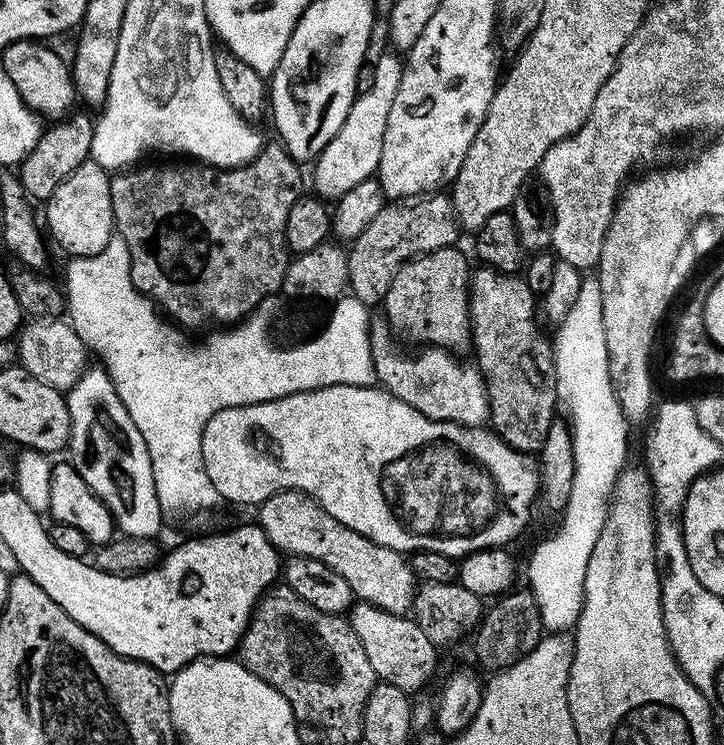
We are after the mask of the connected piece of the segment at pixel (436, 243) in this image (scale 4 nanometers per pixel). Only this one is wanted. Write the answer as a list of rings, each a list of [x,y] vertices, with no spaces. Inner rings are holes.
[[[429,194],[407,202],[388,202],[382,210],[378,210],[374,222],[370,222],[370,226],[366,226],[366,230],[362,230],[347,249],[347,287],[351,295],[369,306],[383,305],[386,290],[390,290],[390,282],[394,282],[394,274],[398,274],[406,261],[457,243],[462,229],[456,211],[452,209],[451,199],[440,195],[444,194]]]

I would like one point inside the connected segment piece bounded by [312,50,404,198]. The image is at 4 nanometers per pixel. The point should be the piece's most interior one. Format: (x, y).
(353, 155)

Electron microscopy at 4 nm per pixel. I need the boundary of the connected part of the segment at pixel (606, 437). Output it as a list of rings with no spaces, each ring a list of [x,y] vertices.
[[[590,274],[581,279],[574,304],[556,328],[556,336],[552,338],[556,398],[561,405],[568,407],[567,419],[574,446],[574,482],[568,505],[559,517],[560,529],[553,534],[552,540],[542,541],[528,560],[526,583],[536,598],[543,627],[549,633],[575,629],[584,605],[586,566],[608,517],[612,490],[626,464],[626,421],[609,374],[609,351],[606,350],[605,326],[602,324],[602,292],[597,275]]]

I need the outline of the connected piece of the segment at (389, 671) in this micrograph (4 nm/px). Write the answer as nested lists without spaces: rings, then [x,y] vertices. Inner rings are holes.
[[[356,602],[350,609],[350,623],[354,634],[358,634],[358,642],[362,642],[362,650],[366,650],[366,658],[370,658],[370,666],[374,666],[377,681],[415,694],[435,672],[438,645],[426,638],[415,619],[390,614],[373,604]]]

